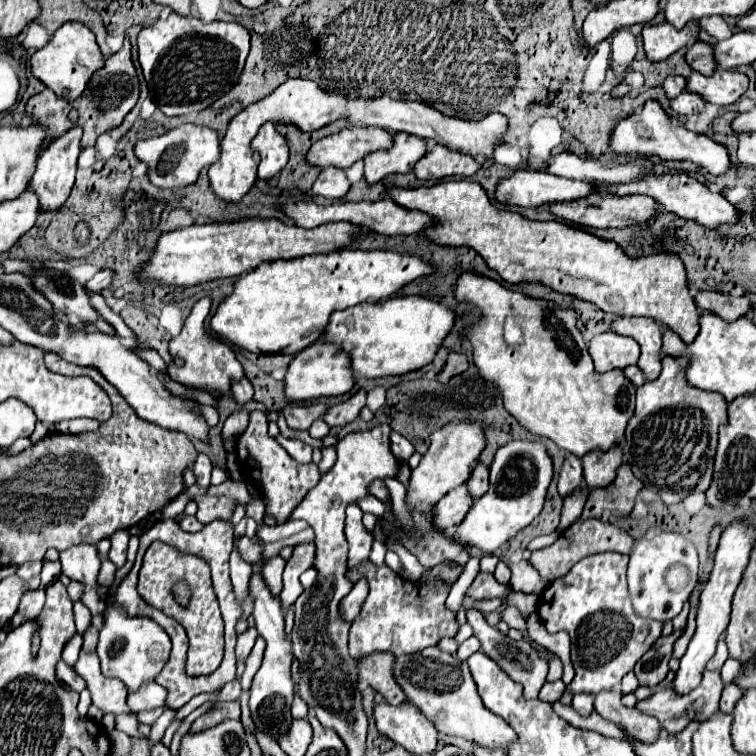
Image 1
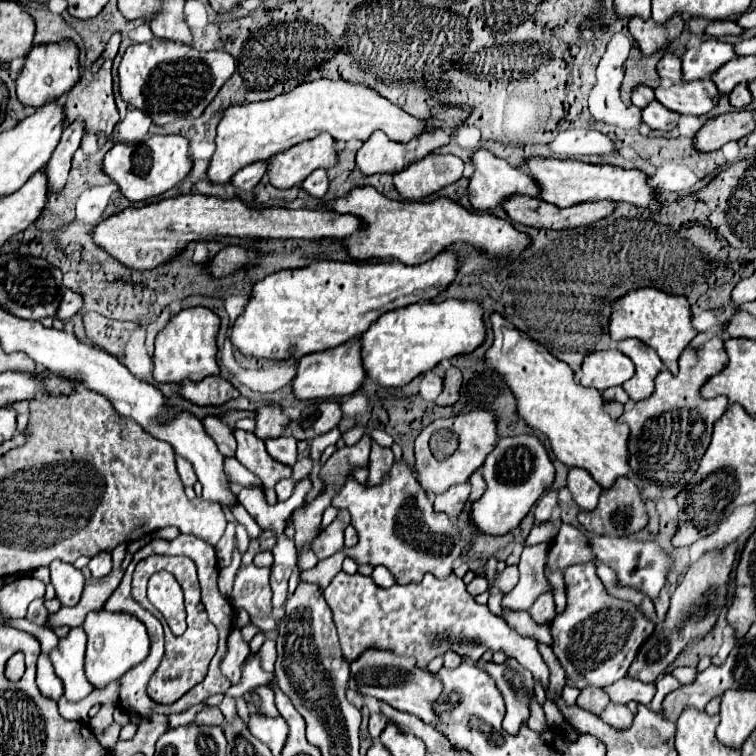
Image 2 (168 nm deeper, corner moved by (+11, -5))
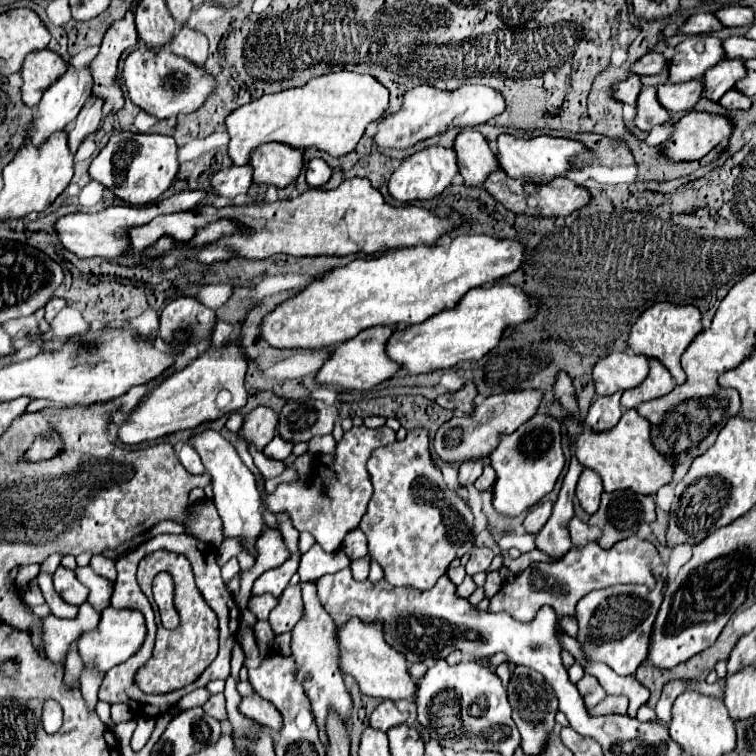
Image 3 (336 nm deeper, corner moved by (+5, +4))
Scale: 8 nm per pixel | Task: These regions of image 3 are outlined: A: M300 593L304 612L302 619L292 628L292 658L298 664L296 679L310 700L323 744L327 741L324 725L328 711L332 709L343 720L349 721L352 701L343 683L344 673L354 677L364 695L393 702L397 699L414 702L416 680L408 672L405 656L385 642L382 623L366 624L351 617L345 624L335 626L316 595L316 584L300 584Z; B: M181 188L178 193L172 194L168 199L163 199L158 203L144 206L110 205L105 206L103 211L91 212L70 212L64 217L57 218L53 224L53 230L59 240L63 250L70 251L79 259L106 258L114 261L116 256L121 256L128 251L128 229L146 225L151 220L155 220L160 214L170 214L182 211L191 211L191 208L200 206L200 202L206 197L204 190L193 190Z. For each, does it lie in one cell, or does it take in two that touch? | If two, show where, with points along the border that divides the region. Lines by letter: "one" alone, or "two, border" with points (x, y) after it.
A: two, border (336, 626), (335, 643), (338, 648), (338, 667), (342, 673)
B: one

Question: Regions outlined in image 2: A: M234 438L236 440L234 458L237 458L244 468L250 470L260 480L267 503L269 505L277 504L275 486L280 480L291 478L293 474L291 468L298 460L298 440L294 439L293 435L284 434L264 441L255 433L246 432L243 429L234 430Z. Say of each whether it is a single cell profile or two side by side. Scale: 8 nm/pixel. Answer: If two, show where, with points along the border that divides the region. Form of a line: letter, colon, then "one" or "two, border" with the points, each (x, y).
A: two, border (265, 441), (266, 450), (275, 459), (291, 466)

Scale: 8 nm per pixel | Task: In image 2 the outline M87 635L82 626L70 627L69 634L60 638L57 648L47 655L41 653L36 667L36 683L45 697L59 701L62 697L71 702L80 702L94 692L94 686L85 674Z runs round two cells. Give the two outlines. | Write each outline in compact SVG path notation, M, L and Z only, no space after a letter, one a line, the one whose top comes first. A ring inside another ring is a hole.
M82 626L70 627L69 634L60 638L57 648L48 655L55 675L63 681L64 697L80 702L94 692L85 674L87 635Z
M41 653L36 667L36 683L45 697L59 701L64 697L63 681L55 675L51 659L47 654Z

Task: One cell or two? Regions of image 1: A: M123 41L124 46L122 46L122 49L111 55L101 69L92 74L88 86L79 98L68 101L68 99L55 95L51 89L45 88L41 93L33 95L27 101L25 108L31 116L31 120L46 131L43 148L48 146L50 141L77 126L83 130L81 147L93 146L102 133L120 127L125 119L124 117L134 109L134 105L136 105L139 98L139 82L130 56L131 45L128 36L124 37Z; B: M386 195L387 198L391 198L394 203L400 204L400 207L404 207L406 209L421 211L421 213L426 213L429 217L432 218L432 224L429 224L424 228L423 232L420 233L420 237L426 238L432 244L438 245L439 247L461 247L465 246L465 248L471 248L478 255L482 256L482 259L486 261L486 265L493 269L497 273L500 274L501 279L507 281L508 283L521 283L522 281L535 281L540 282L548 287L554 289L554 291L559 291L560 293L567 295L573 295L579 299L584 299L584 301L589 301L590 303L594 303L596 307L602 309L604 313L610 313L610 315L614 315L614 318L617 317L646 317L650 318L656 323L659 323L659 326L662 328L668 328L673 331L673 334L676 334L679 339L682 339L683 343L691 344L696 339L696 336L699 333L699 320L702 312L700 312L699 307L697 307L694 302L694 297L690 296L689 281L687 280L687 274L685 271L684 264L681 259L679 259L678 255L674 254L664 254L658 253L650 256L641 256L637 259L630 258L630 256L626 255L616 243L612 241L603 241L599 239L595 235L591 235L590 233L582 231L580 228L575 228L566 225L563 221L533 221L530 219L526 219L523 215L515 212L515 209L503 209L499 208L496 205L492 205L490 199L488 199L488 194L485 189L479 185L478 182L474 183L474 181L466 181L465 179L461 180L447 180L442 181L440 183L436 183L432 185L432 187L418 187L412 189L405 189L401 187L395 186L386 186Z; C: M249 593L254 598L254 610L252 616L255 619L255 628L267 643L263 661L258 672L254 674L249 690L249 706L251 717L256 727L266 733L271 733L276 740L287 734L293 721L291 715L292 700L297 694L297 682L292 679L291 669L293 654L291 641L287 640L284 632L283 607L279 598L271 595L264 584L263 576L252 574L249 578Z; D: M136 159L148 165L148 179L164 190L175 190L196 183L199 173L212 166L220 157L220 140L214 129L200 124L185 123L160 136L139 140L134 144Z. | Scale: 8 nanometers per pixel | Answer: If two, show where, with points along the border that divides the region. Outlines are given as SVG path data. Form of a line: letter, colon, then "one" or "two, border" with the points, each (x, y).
A: one
B: one
C: one
D: one

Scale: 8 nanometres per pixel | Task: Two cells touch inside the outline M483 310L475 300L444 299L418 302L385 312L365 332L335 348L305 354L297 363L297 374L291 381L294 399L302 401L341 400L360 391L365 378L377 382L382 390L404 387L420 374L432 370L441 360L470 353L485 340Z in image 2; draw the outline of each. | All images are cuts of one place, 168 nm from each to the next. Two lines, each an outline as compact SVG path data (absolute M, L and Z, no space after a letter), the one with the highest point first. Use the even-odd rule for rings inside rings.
M444 299L418 302L385 312L359 335L365 377L374 380L382 390L404 387L420 374L432 370L441 360L470 353L485 340L483 310L475 300Z
M358 337L347 340L335 348L305 354L296 363L297 374L291 381L291 390L294 399L302 401L341 400L342 396L347 397L347 395L353 395L354 392L360 391L366 378Z

